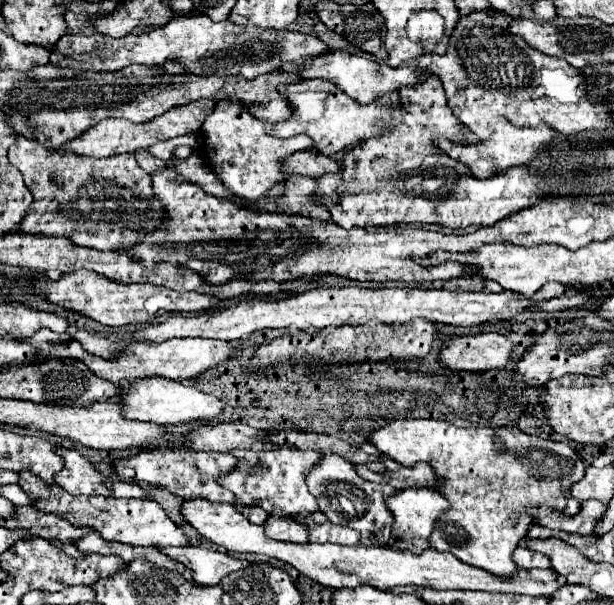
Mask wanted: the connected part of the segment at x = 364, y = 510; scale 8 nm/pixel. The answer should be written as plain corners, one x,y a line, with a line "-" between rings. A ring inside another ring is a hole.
323,454
321,462
311,470
309,478
309,492
321,502
321,512
331,518
331,522
337,522
341,526
349,526
353,530
359,530
361,544
365,546
383,546
389,542
391,536
391,524
393,514
387,508
387,498
397,494
397,490
389,484
373,484
363,480
355,466
341,458
339,454

